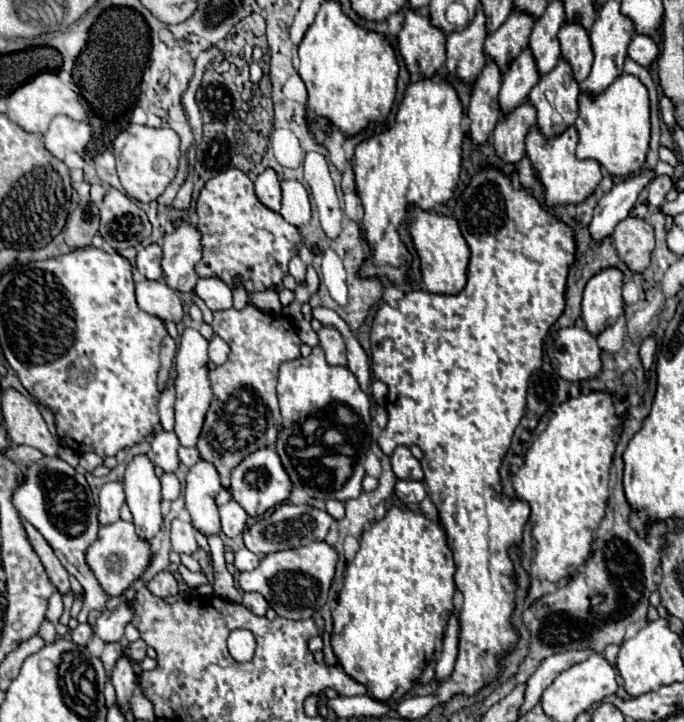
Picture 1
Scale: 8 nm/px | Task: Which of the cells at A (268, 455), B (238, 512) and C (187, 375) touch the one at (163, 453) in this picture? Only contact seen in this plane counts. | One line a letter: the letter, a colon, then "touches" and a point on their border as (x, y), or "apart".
A: apart
B: apart
C: touches (177, 437)

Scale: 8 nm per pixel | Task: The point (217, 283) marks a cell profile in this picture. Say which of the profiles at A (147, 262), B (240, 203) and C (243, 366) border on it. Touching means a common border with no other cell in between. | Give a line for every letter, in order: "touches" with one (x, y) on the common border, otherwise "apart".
A: apart
B: touches (219, 277)
C: touches (223, 310)

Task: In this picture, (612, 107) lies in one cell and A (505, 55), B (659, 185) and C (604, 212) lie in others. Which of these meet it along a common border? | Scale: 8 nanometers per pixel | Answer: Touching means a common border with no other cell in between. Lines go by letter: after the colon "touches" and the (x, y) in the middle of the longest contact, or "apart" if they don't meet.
A: apart
B: apart
C: touches (634, 173)

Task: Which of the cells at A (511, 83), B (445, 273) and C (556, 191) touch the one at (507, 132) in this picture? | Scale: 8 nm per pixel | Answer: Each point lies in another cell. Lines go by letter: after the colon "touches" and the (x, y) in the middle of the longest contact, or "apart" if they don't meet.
A: touches (515, 106)
B: apart
C: touches (525, 138)

